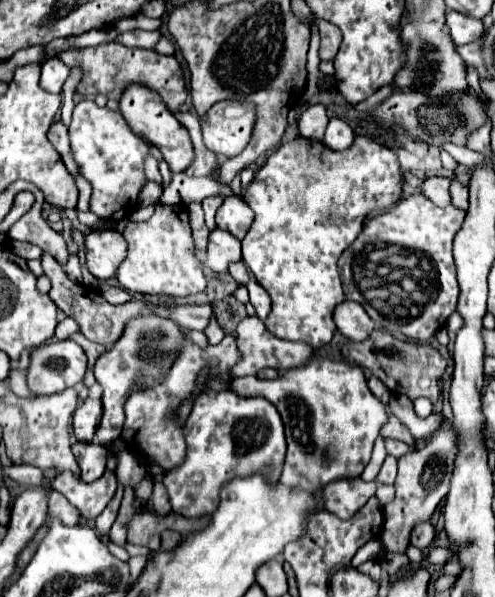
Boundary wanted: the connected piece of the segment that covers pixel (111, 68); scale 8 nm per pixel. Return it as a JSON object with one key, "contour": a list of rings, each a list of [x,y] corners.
{"contour":[[[109,42],[109,44],[99,44],[91,48],[69,48],[59,52],[59,58],[69,64],[71,68],[81,68],[83,76],[77,84],[77,94],[83,96],[97,96],[103,94],[111,100],[119,100],[121,92],[125,90],[127,84],[139,82],[149,86],[151,90],[157,90],[165,102],[165,106],[171,112],[179,112],[181,104],[187,100],[187,88],[183,80],[183,70],[179,62],[175,64],[173,56],[161,56],[155,50],[145,50],[145,48],[127,48],[119,42]]]}

